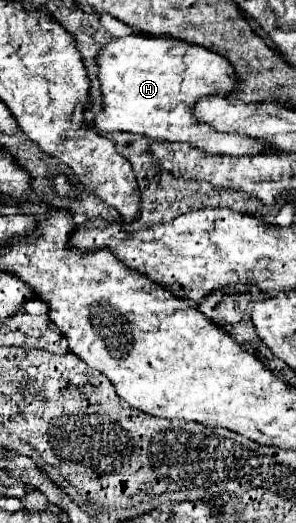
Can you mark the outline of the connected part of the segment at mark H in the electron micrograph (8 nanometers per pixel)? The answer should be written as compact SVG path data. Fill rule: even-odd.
M126 35L112 37L96 55L98 81L102 91L102 109L94 125L100 131L128 131L156 141L180 141L204 153L252 155L270 149L262 141L240 135L216 133L192 115L192 103L204 95L226 95L234 89L234 69L218 53L188 45L168 35Z

